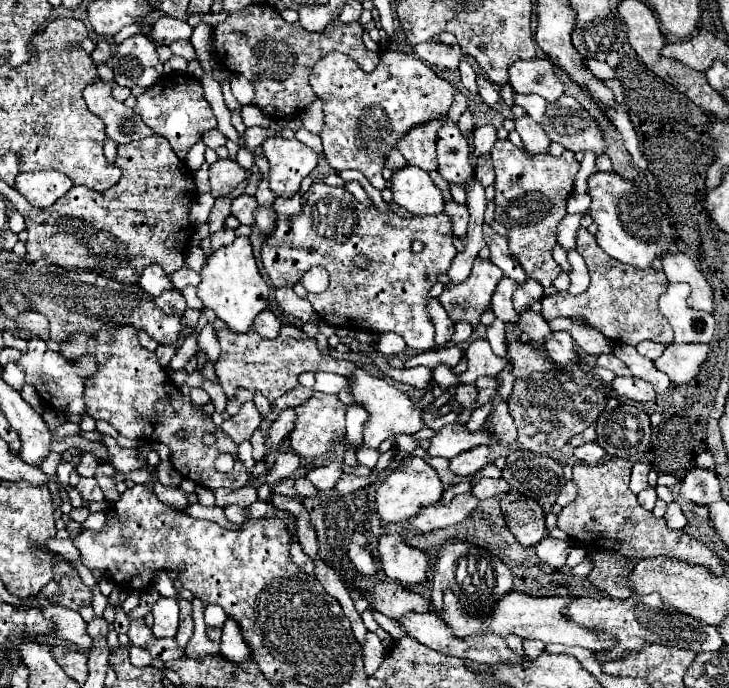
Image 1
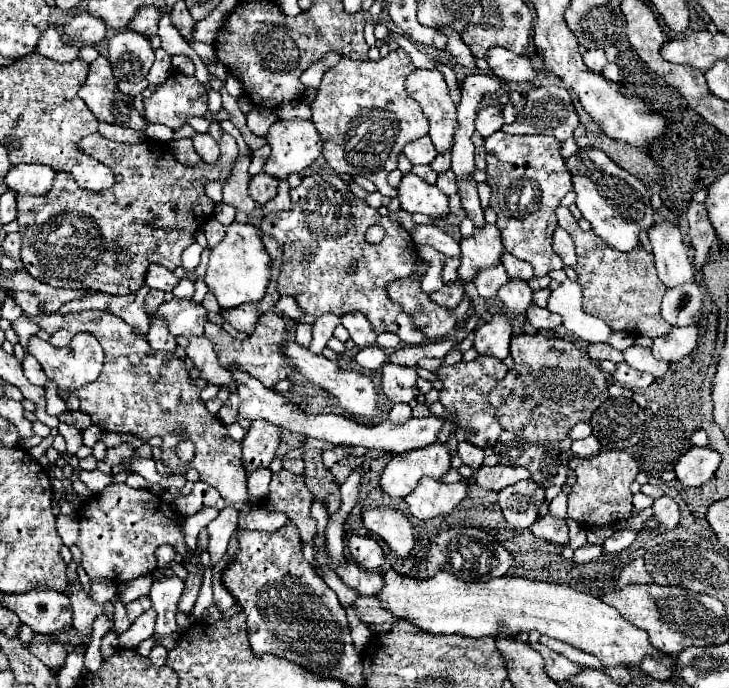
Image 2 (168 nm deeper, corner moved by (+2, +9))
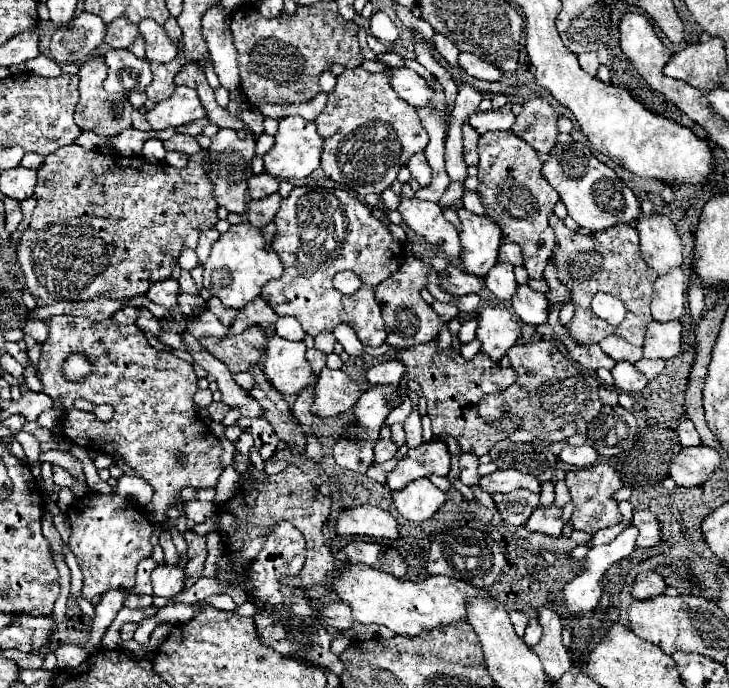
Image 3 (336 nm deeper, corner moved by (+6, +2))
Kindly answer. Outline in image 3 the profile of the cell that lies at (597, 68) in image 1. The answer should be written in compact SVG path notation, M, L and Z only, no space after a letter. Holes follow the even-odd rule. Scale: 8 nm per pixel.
M585 52L585 54L579 54L579 66L587 72L587 74L591 74L591 76L595 76L597 74L597 68L599 68L599 60L597 60L597 54L593 54L593 52Z

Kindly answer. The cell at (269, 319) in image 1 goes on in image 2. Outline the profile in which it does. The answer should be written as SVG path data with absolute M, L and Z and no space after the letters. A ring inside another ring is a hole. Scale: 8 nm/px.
M239 305L237 309L225 309L221 311L221 315L231 327L235 327L237 331L245 331L245 333L253 333L259 321L255 305Z

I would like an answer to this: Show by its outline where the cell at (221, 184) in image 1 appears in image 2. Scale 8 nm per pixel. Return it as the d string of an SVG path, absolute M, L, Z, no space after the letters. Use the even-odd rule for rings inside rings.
M195 133L191 137L193 147L197 151L197 155L205 161L205 163L213 163L219 159L219 145L217 141L209 135L209 133Z

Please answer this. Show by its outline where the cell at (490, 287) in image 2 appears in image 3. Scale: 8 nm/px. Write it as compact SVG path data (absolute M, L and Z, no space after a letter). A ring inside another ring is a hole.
M449 266L447 268L449 280L443 284L445 290L453 296L465 296L465 294L479 294L485 284L483 278L477 278L473 274L465 274L463 270L459 270L457 266Z

